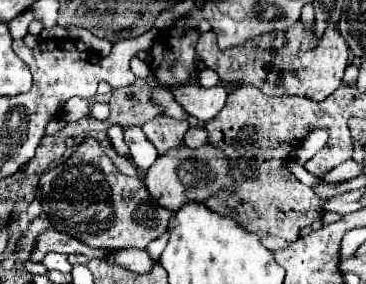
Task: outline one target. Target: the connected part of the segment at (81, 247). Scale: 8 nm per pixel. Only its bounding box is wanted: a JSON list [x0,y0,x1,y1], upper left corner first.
[31,227,111,263]

